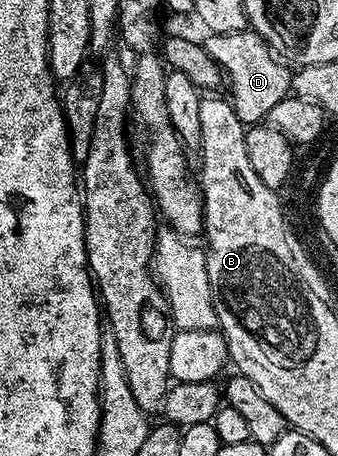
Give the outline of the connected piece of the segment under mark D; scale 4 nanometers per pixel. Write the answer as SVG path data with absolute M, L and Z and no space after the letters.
M252 28L236 30L230 34L210 33L208 37L209 39L204 39L204 48L221 63L227 75L227 97L235 108L235 116L239 116L239 120L246 124L264 123L271 108L275 108L279 100L290 97L293 84L290 67L284 61L281 63L279 59L273 58L277 56L269 43L259 37Z

